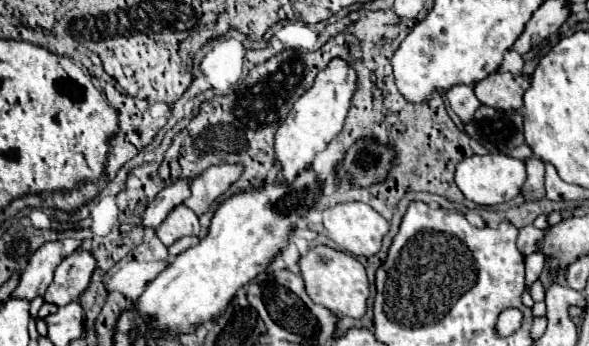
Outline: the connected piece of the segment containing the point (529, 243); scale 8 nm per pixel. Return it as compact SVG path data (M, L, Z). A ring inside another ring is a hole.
M532 225L522 227L520 235L518 235L518 249L524 255L530 255L532 251L536 251L536 245L540 245L540 241L542 241L544 235L546 235L546 229L536 229Z

